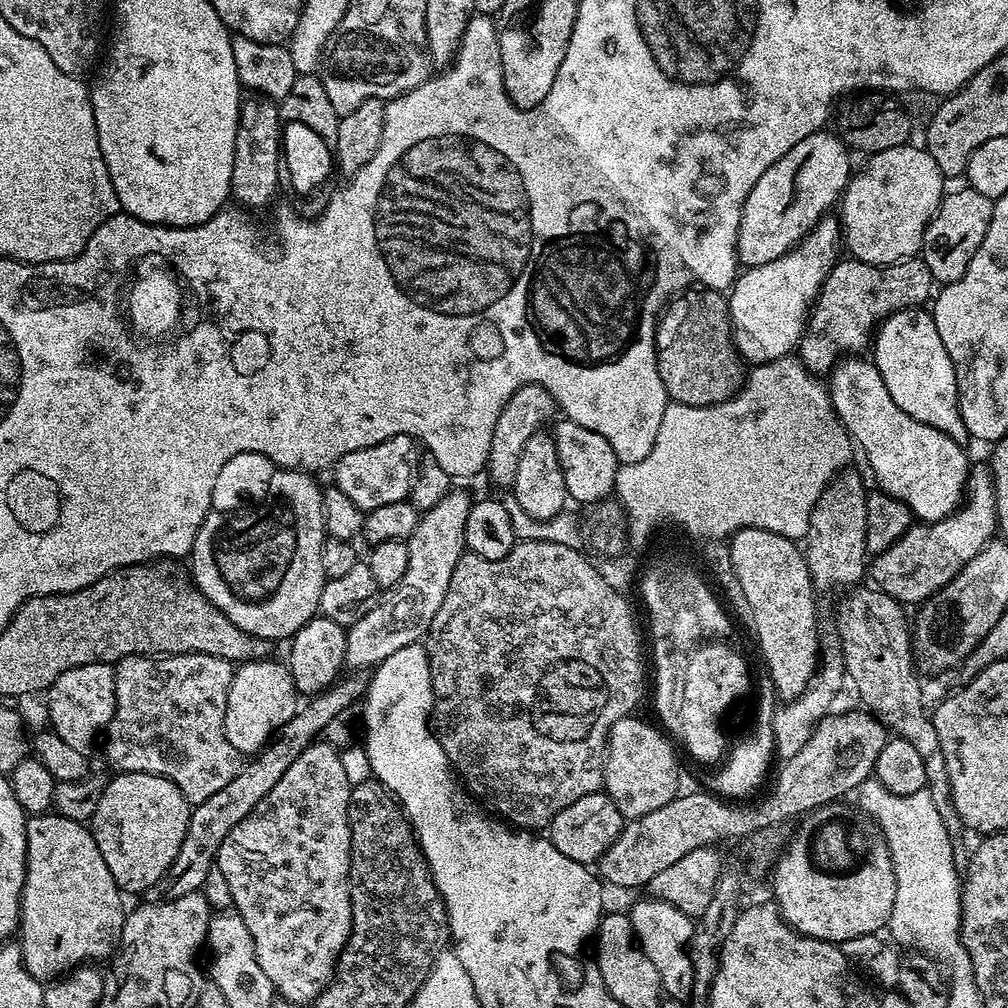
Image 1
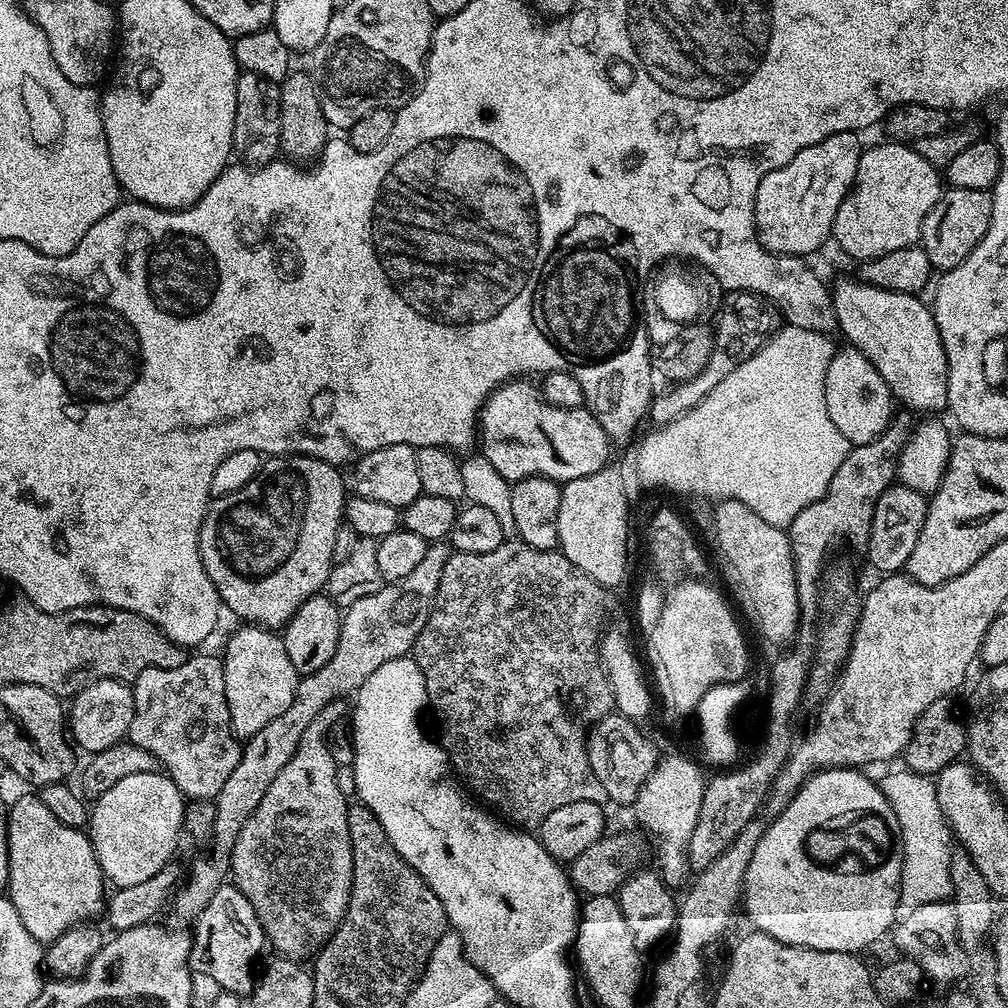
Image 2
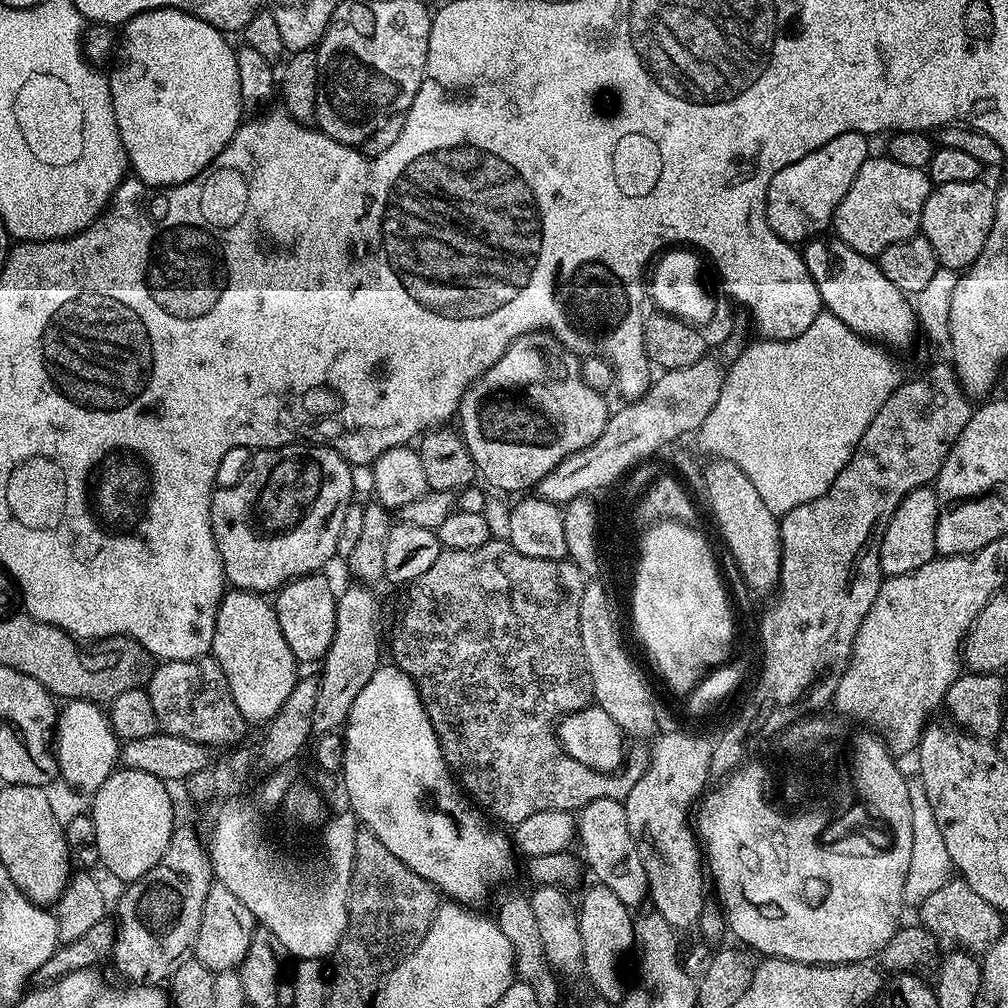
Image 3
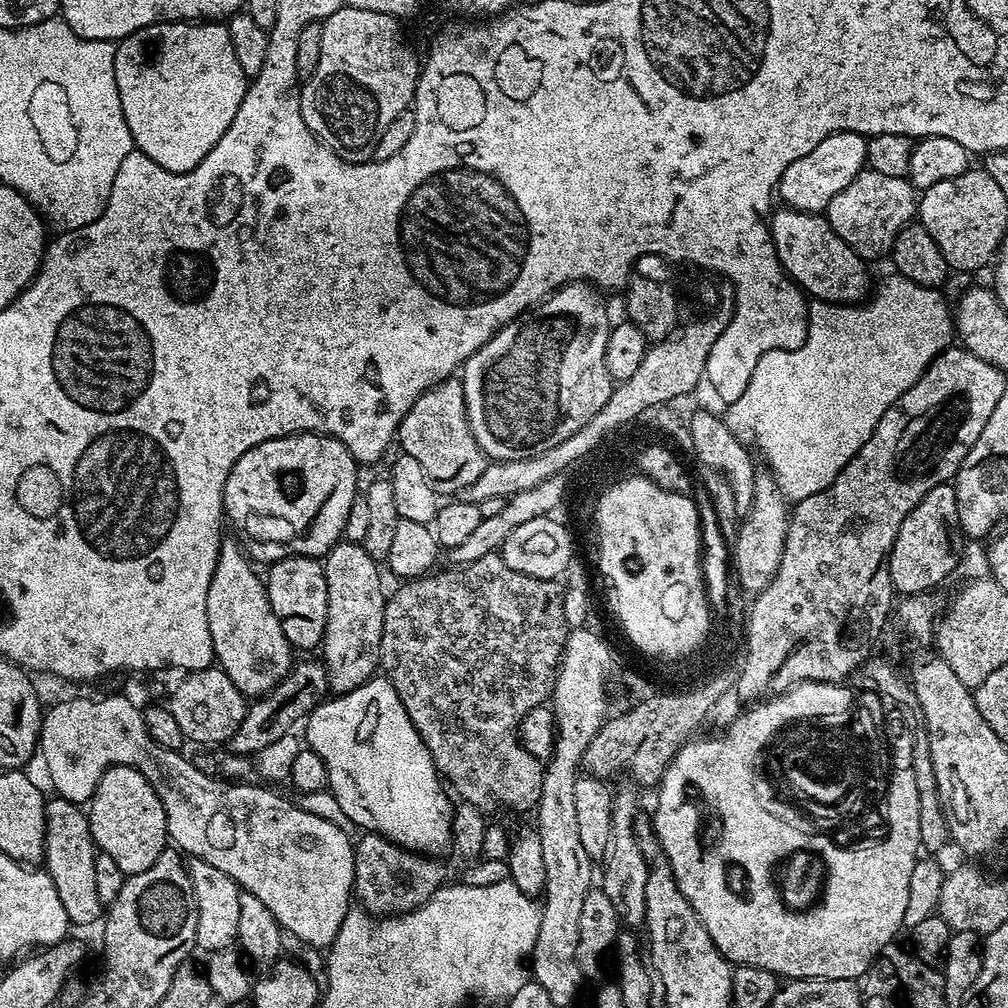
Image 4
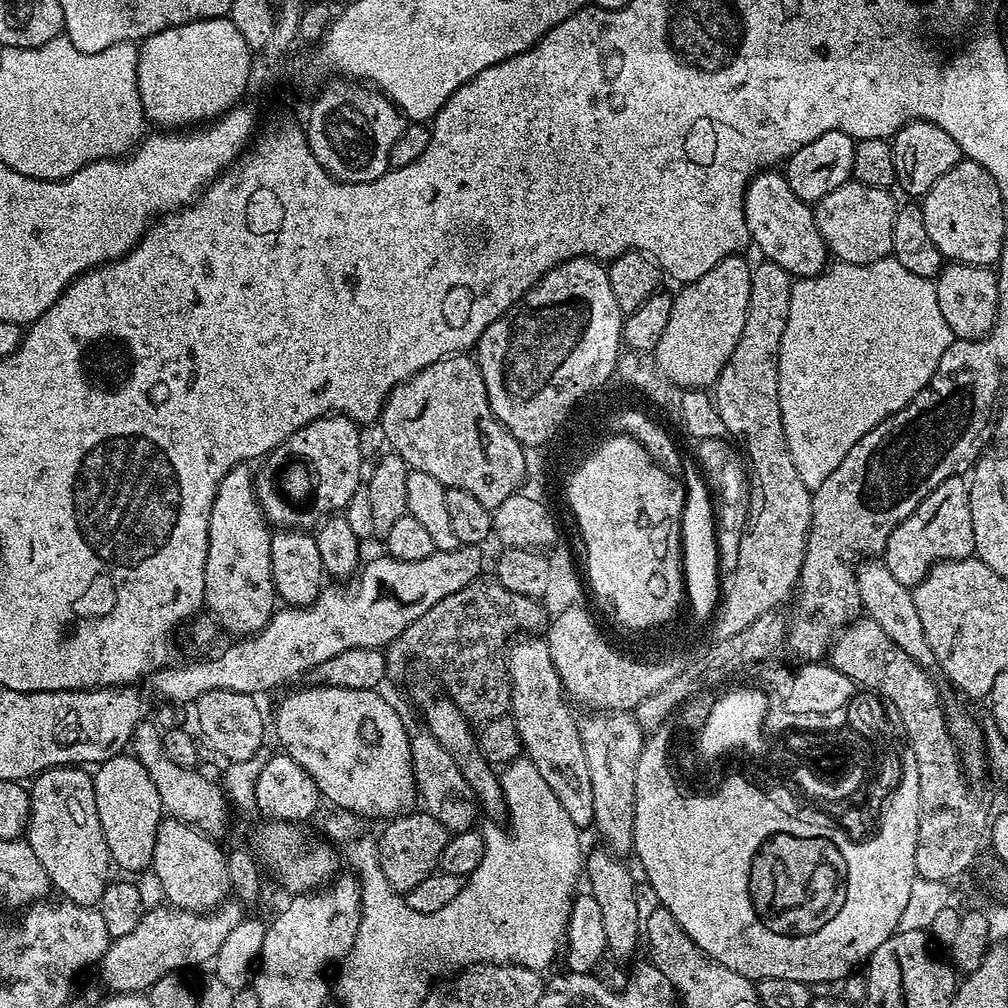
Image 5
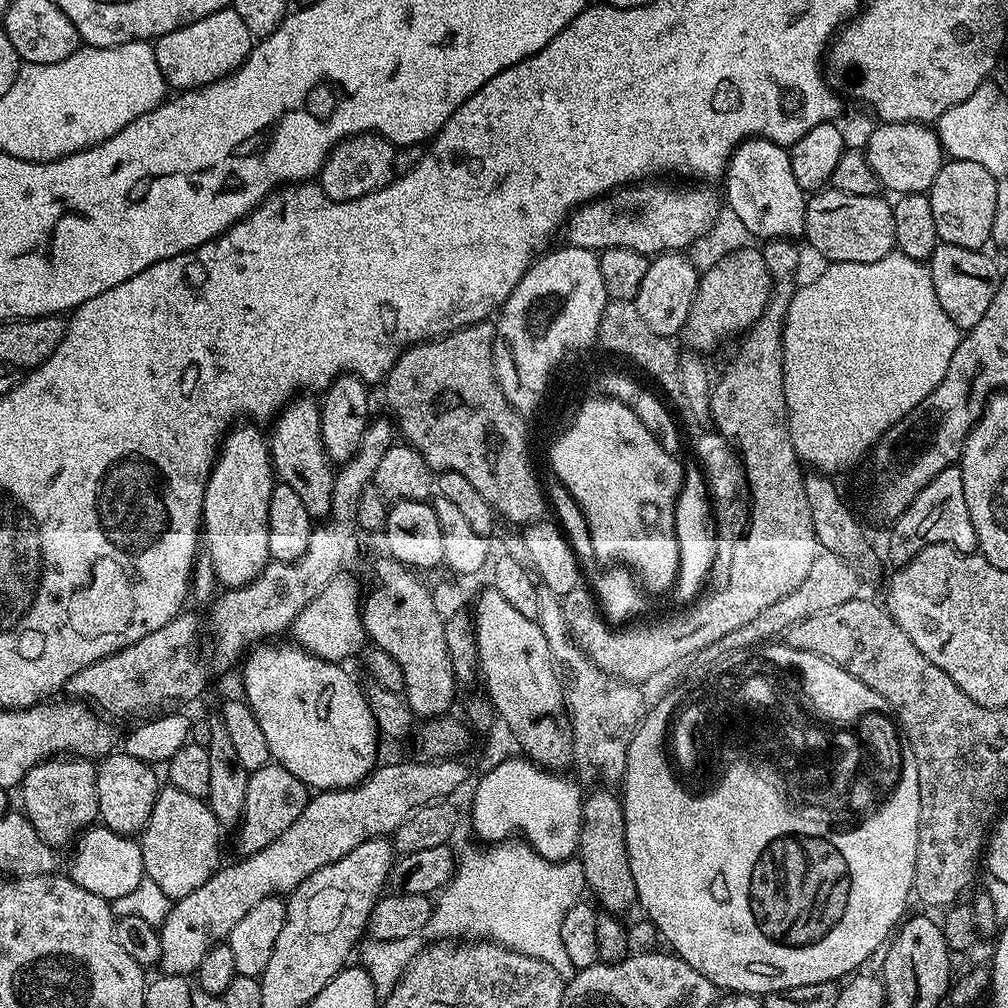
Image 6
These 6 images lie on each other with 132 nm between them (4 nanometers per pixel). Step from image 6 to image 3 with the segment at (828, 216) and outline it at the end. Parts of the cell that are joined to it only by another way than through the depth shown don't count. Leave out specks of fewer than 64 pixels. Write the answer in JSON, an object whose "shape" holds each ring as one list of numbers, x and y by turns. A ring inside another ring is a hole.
{"shape":[[886,154,873,155,860,167,854,182,850,182,850,190,834,210,835,235,858,254,879,257,886,246,910,240,920,232,922,210,933,187,925,169,902,166,902,162,894,162]]}

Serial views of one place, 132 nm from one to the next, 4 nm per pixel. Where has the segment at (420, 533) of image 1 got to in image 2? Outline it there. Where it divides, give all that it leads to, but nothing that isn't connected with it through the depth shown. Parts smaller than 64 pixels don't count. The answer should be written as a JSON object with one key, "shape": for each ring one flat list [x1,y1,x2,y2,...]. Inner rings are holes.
{"shape":[[429,543,426,558,422,558,421,564,411,574,406,574,406,578,402,578,399,584,385,583,384,587,370,598,358,598,358,602,351,604,343,613,340,633,338,634,338,646,334,650,334,655,330,657,330,662,326,662,326,666,322,666,322,670,314,670,309,676,301,676,298,686,294,690,294,702,290,702,290,710,278,714,278,718,273,718,267,726,262,726,262,730,258,730,258,734,254,734,243,745,238,766,234,766,234,774,230,774,230,778,226,778,222,790,215,798,216,820,213,822,213,832,210,837,212,861,209,864,204,860,198,861,193,866,192,873,189,876,187,873,186,879,175,893,174,908,176,904,176,912,182,919,189,920,189,922,195,921,198,913,206,906,206,902,210,902,210,898,214,898,214,894,220,889,221,884,225,883,230,872,230,861,234,842,238,838,238,830,242,830,246,818,250,818,250,814,254,814,254,810,258,810,258,802,262,802,266,790,270,790,270,782,274,782,274,778,278,778,278,770,282,770,282,766,286,766,286,762,290,762,290,758,298,750,300,736,306,730,306,726,310,726,310,722,316,717,318,710,325,709,332,700,351,697,360,691,366,678,370,678,370,674,374,674,374,670,378,670,378,666,383,666,385,662,411,653,422,626,426,626,428,615,432,613,432,604,438,594,438,582,442,582,442,566,446,566,449,555,450,548,447,543]]}

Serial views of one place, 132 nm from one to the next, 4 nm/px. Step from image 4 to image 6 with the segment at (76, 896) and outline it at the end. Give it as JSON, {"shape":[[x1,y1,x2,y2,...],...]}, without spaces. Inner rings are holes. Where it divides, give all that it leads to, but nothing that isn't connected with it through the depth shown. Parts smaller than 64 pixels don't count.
{"shape":[[53,758,30,768,24,775,22,811,47,844,64,844,97,823,100,807,96,789,96,769,97,765,91,760]]}

